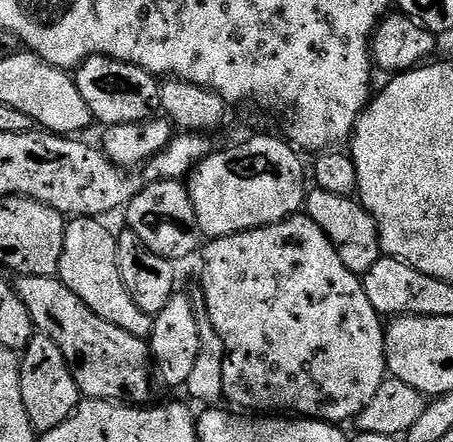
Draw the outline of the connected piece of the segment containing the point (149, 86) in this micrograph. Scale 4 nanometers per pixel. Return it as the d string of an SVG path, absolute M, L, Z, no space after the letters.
M90 57L78 66L73 78L80 95L84 95L84 103L88 103L95 122L99 126L102 124L102 127L145 121L158 105L159 78L120 59Z

